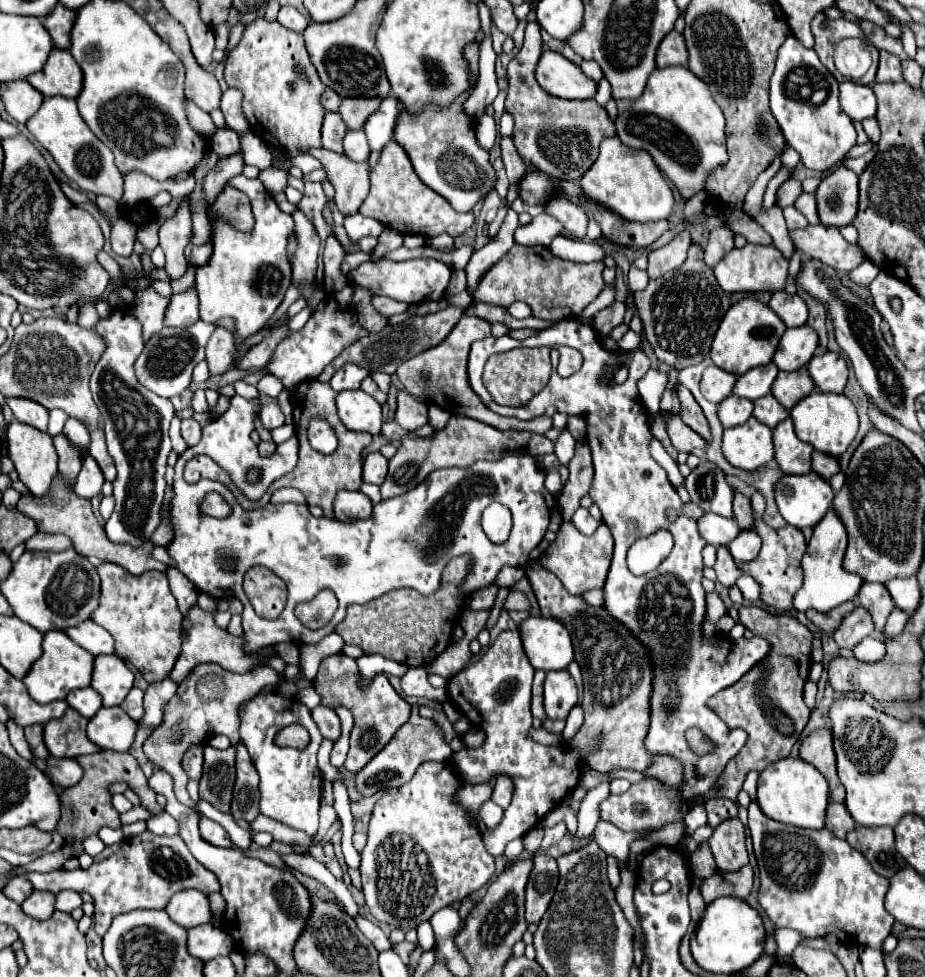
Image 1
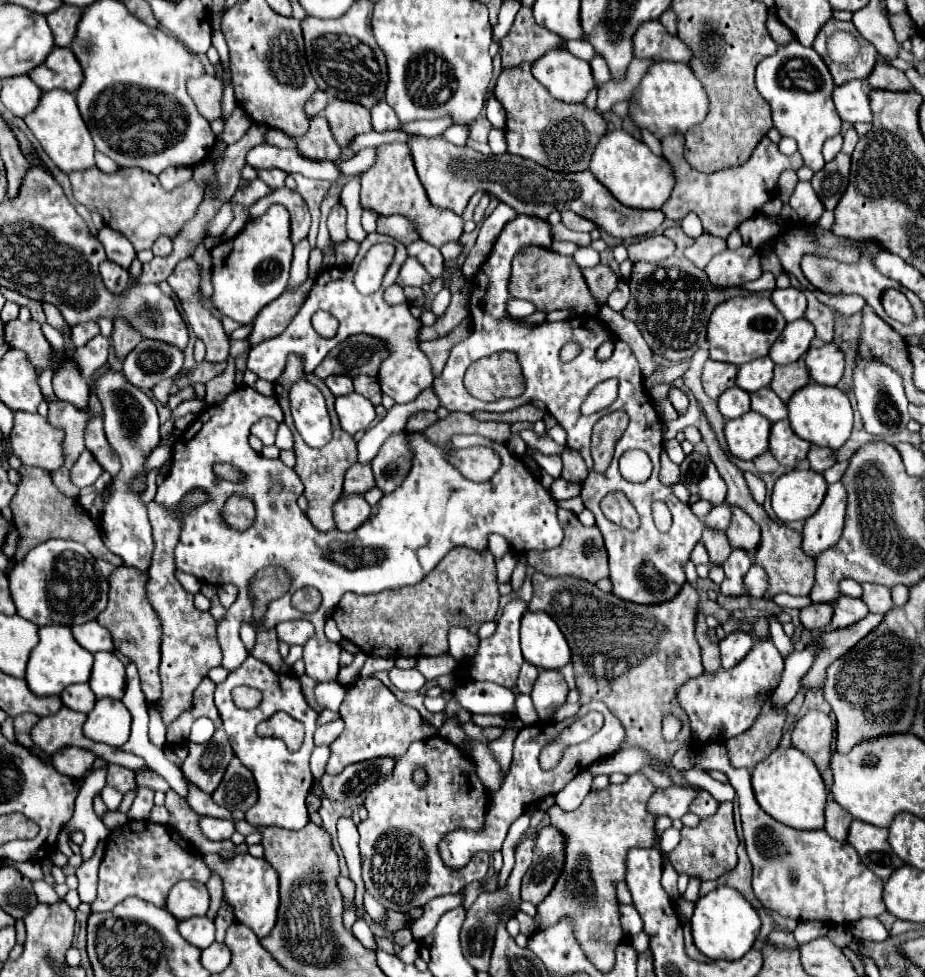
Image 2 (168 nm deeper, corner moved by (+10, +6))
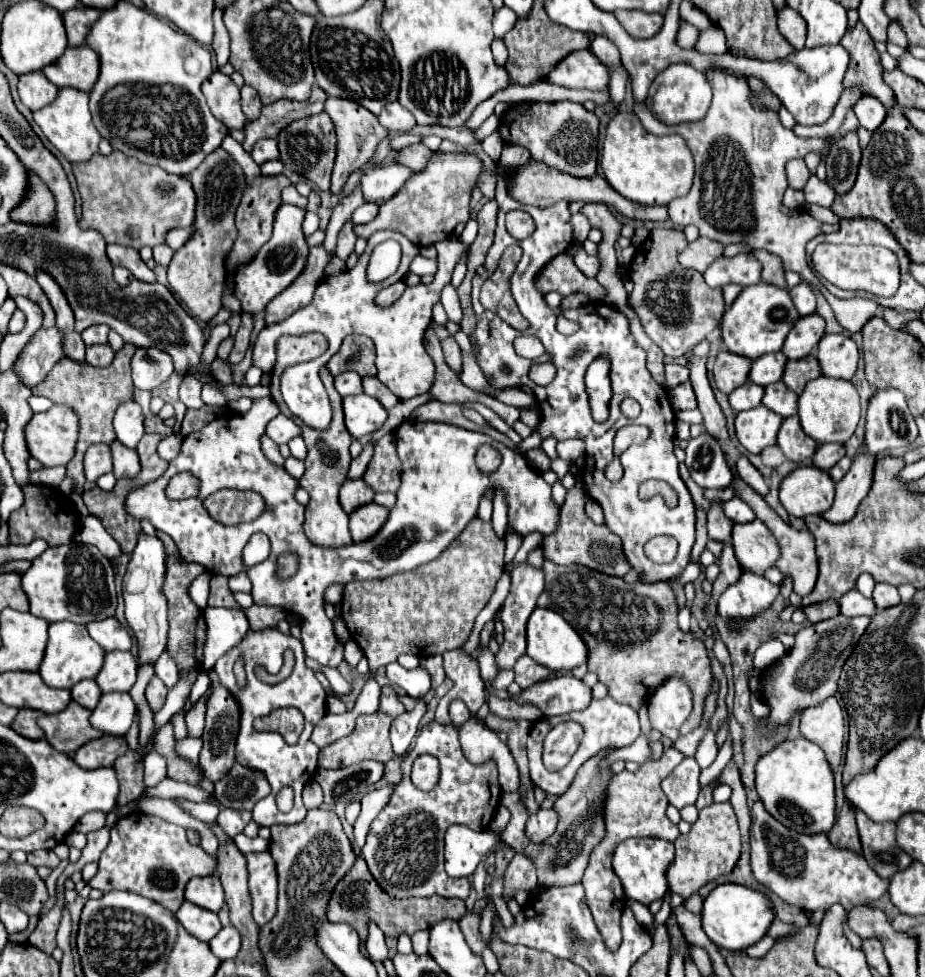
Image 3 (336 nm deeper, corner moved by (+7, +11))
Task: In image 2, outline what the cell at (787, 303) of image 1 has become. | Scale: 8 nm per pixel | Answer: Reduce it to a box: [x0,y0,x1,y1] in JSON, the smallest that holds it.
[771,288,807,322]

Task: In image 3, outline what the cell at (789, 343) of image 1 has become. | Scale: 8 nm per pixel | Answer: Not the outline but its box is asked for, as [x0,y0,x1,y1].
[782,313,826,359]

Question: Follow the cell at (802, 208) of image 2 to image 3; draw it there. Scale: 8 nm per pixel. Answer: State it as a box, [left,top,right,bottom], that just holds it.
[804,175,836,207]

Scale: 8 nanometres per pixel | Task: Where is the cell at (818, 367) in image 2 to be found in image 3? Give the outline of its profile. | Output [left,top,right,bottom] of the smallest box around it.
[816,335,858,379]

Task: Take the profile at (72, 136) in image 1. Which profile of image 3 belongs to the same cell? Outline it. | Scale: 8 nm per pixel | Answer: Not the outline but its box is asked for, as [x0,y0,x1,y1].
[34,87,102,163]

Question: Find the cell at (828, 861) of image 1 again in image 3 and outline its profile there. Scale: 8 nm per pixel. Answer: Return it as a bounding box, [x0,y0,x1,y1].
[750,801,888,911]

